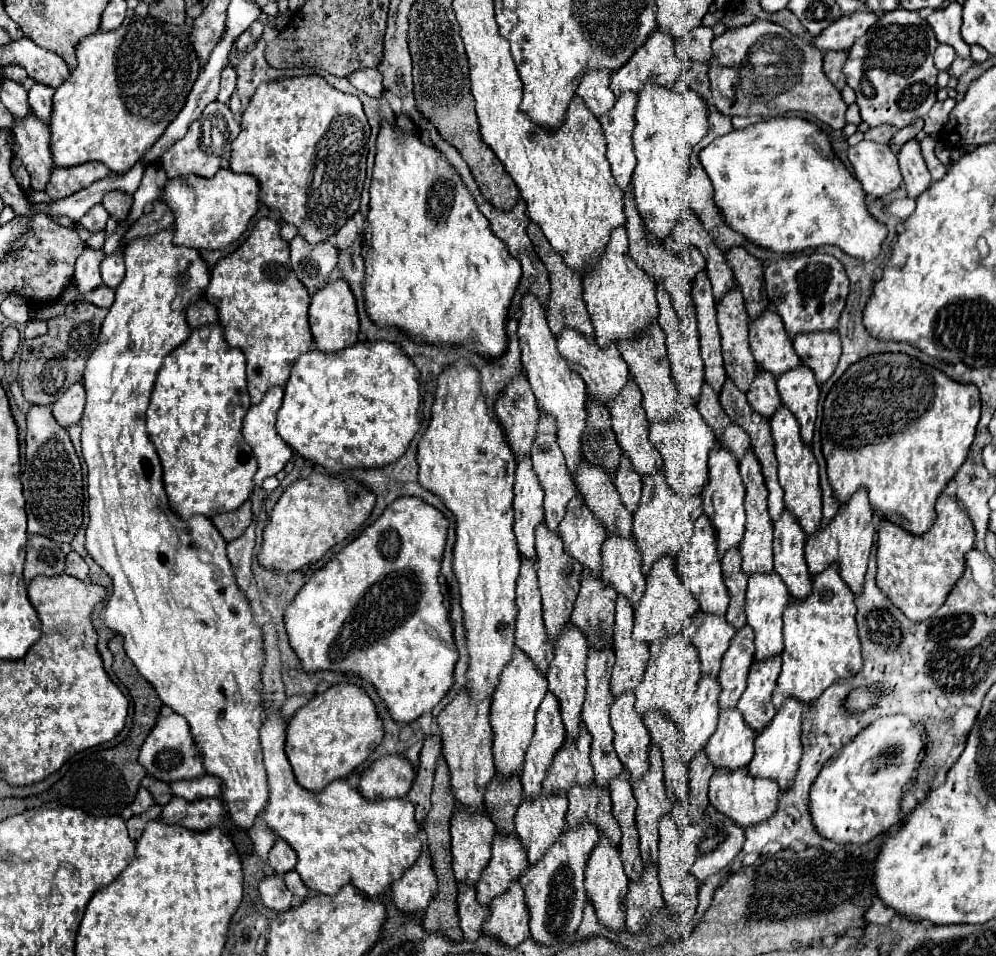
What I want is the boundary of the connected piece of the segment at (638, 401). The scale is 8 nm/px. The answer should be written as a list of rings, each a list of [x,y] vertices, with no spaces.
[[[628,379],[626,387],[620,391],[620,395],[610,405],[610,415],[612,415],[612,429],[614,429],[614,435],[616,435],[616,441],[622,449],[622,453],[630,459],[632,469],[642,477],[658,473],[662,469],[662,457],[648,439],[648,425],[650,423],[648,423],[644,409],[642,409],[642,393],[632,379]]]

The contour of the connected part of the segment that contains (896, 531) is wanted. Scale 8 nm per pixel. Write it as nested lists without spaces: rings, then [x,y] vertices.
[[[940,495],[936,501],[936,521],[920,537],[906,533],[902,527],[896,527],[890,521],[882,519],[882,525],[878,529],[876,583],[908,619],[926,621],[942,607],[946,595],[950,595],[962,577],[966,567],[966,553],[972,549],[972,545],[974,525],[968,513],[962,511],[954,499]]]

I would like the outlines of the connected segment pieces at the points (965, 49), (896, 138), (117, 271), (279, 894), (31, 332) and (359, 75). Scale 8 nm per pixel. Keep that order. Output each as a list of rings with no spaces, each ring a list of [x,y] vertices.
[[[954,1],[948,7],[944,7],[940,13],[932,13],[928,17],[928,23],[932,25],[936,39],[940,43],[954,47],[956,55],[962,59],[970,57],[970,47],[960,37],[960,25],[962,25],[962,5],[960,3]]]
[[[916,119],[914,123],[910,123],[910,127],[902,127],[902,129],[898,129],[898,131],[892,135],[890,145],[898,145],[898,147],[902,147],[906,141],[914,139],[918,131],[922,131],[922,125],[924,125],[922,119]]]
[[[116,251],[114,255],[106,257],[100,267],[102,267],[104,285],[116,289],[120,285],[120,281],[124,279],[124,257],[122,257],[122,251]]]
[[[278,875],[266,877],[266,879],[260,883],[258,891],[260,891],[260,897],[262,897],[264,907],[268,907],[268,909],[272,909],[272,911],[276,911],[276,913],[290,909],[292,895],[290,895],[290,891],[286,889],[284,881],[282,881]]]
[[[28,321],[26,325],[26,337],[38,337],[38,335],[44,335],[48,331],[48,325],[44,321]]]
[[[360,69],[360,71],[354,71],[348,77],[348,81],[356,89],[364,91],[370,97],[376,97],[376,99],[382,97],[382,91],[384,91],[384,87],[382,87],[382,73],[378,69]]]

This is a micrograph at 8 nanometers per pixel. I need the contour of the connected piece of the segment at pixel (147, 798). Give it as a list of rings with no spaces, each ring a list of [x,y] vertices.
[[[140,787],[138,789],[138,795],[134,797],[134,801],[130,803],[130,809],[132,809],[132,813],[144,813],[148,807],[152,807],[154,805],[154,801],[152,801],[152,795],[144,789],[144,787]]]

